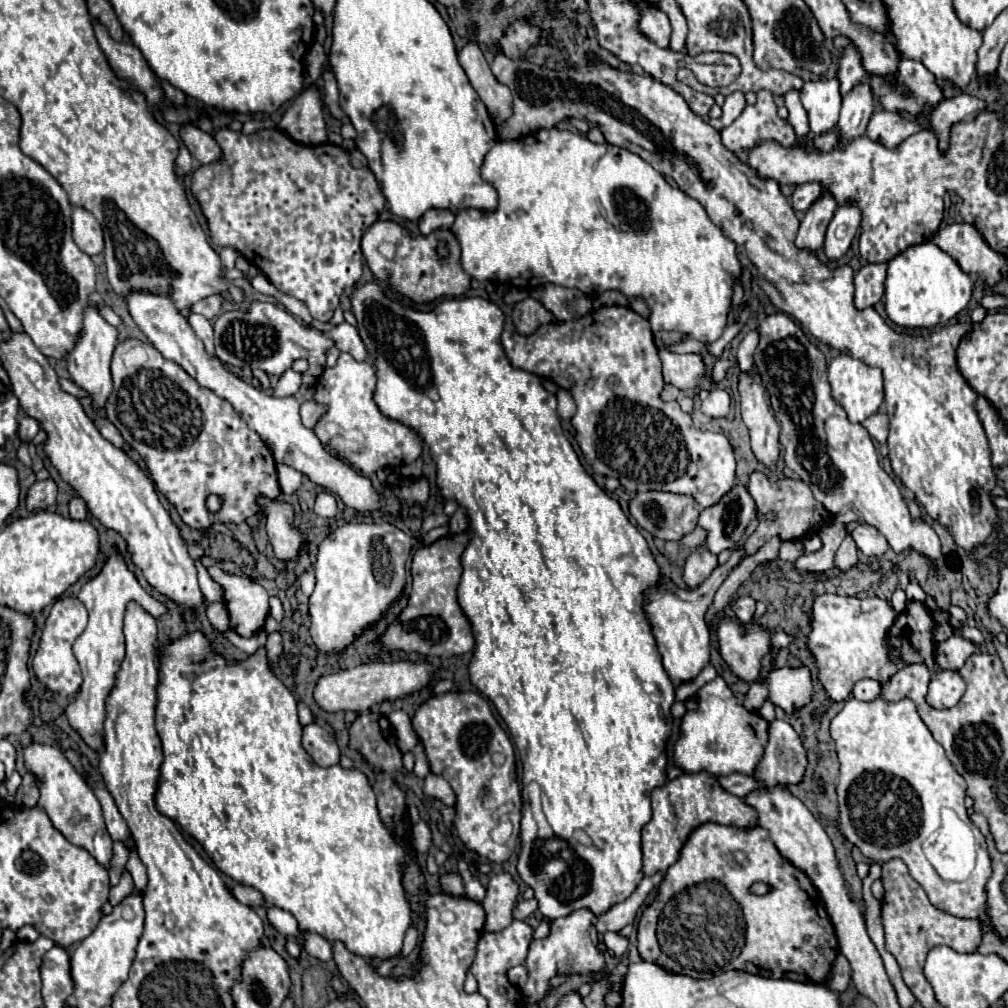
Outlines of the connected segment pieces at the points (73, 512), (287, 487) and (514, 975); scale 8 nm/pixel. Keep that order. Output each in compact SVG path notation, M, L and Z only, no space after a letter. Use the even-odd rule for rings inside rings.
M75 496L75 498L69 502L69 516L71 516L73 520L85 520L87 510L85 510L85 502L83 502L79 496Z
M277 464L277 476L279 476L279 488L287 496L293 494L293 492L297 492L297 488L301 486L301 478L303 478L301 472L293 470L287 464Z
M513 966L513 968L507 972L507 976L509 976L511 984L523 988L525 982L527 982L527 968L525 968L525 966Z

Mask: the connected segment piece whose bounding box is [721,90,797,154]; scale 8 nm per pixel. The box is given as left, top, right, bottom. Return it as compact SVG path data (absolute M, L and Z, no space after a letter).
M757 92L757 104L745 106L741 116L727 128L721 130L723 144L739 154L759 146L765 140L773 140L785 148L795 142L793 128L777 116L777 106L771 92Z

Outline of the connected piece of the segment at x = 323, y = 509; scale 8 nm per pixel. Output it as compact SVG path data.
M319 492L317 494L317 504L315 504L315 512L319 516L325 516L325 518L333 518L337 514L337 504L335 504L335 496L329 494L329 492Z

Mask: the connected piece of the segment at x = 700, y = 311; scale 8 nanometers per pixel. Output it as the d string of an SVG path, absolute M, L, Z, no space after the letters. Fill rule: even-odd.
M554 127L551 130L537 130L535 134L529 134L519 140L497 142L485 156L485 162L481 166L481 176L497 191L497 208L489 210L489 212L465 208L465 210L457 212L455 226L453 226L453 232L457 234L457 240L461 244L461 266L471 278L495 280L495 282L513 284L519 288L533 288L533 286L539 286L541 282L553 282L553 284L567 286L567 288L579 288L581 292L585 292L589 296L591 296L591 292L601 294L603 290L621 290L627 298L643 296L647 300L647 306L651 308L649 322L651 322L653 332L657 332L661 328L663 330L677 330L677 332L683 332L685 336L701 340L705 344L715 342L723 334L723 330L727 326L727 314L731 308L733 280L739 278L739 274L741 274L741 264L737 260L735 244L731 240L727 240L723 236L723 232L709 220L705 208L697 200L691 200L685 192L681 192L679 188L673 188L651 164L641 160L637 154L633 154L625 148L619 148L619 146L611 146L608 143L593 144L581 134L573 134L569 130L557 130L557 127Z

